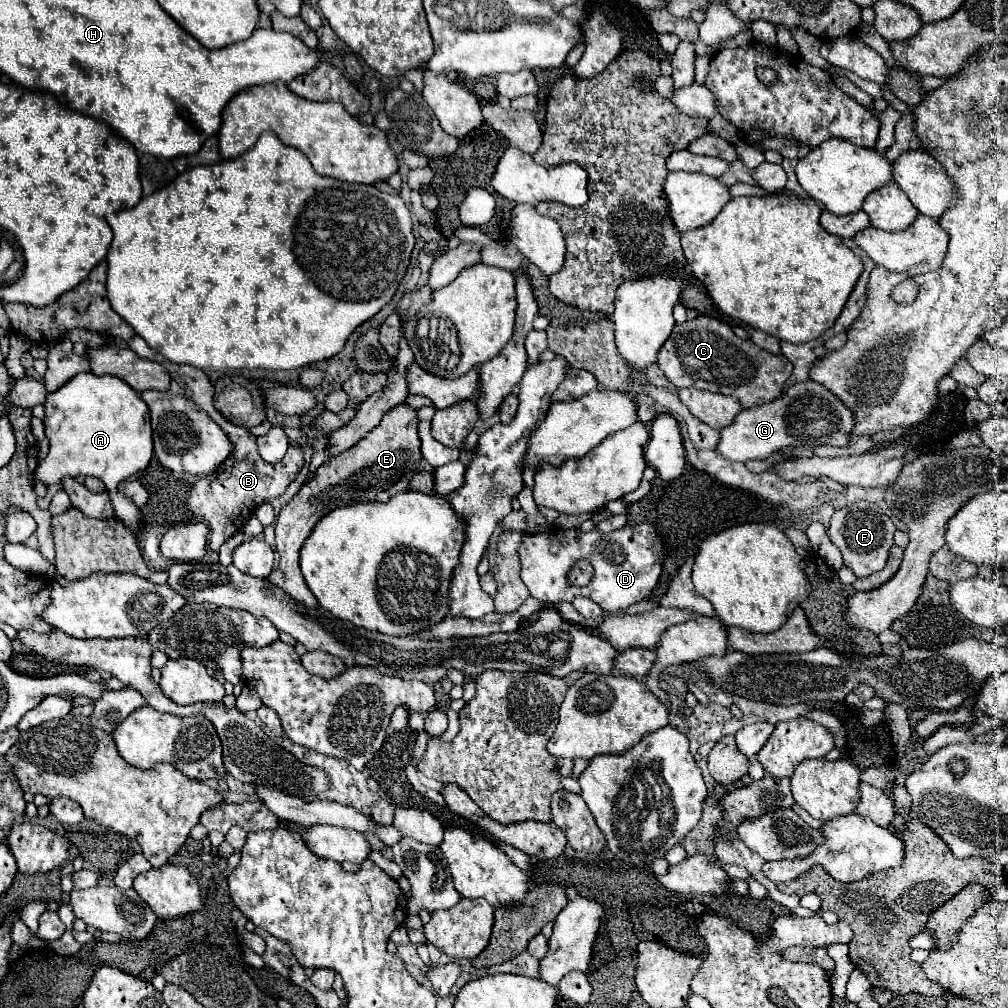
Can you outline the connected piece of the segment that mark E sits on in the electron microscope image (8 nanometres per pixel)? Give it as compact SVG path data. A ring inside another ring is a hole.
M400 404L394 410L390 410L372 432L368 432L356 446L352 446L352 450L346 450L344 454L338 454L336 458L324 462L316 470L314 478L304 482L298 494L292 500L288 500L288 504L280 510L276 518L276 550L280 554L280 564L276 570L272 570L268 580L280 586L294 600L304 602L304 606L318 606L298 566L300 548L304 540L310 536L316 522L334 508L374 500L378 492L388 490L404 474L416 470L420 458L422 454L420 454L416 410Z

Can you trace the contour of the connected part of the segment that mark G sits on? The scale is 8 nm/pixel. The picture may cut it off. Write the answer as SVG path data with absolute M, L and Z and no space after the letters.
M806 380L792 386L786 394L782 394L770 404L742 410L730 426L720 428L720 440L716 444L716 452L728 460L748 462L756 458L766 458L784 446L804 446L804 448L814 448L820 444L848 446L850 430L852 430L852 412L822 384Z

